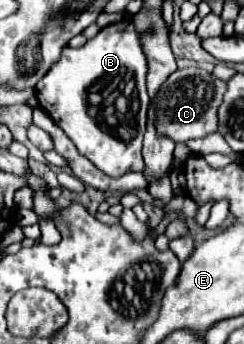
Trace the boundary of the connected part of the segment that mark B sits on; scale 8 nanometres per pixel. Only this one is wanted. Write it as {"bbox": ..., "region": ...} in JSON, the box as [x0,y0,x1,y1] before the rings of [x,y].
{"bbox":[36,19,148,177],"region":[[[122,19],[114,25],[108,25],[104,29],[98,31],[96,37],[88,39],[82,47],[64,47],[60,53],[60,59],[48,69],[48,73],[36,83],[36,99],[40,103],[40,107],[54,119],[54,123],[72,139],[72,143],[76,145],[78,153],[84,155],[86,159],[90,159],[104,175],[108,177],[122,177],[130,171],[144,171],[144,159],[142,159],[142,137],[146,131],[146,111],[148,111],[148,93],[146,93],[146,59],[142,59],[142,51],[138,47],[138,37],[134,31],[134,25],[130,23],[130,19]]]}

